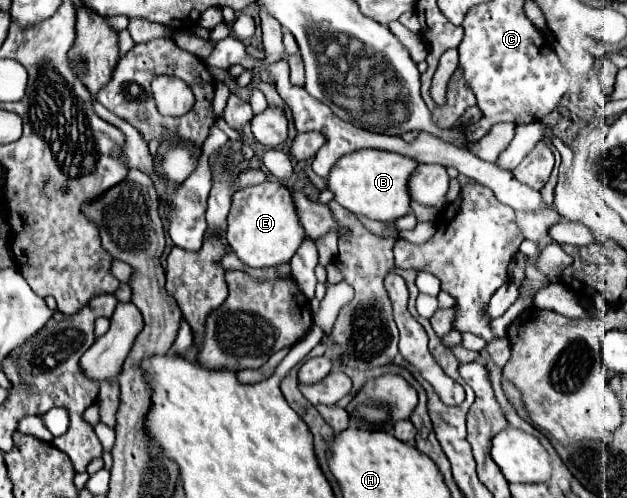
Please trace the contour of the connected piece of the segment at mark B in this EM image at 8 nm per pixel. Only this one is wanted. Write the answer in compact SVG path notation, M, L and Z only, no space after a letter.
M363 148L359 152L353 152L351 156L343 156L343 160L335 164L335 168L327 176L327 188L335 194L335 200L353 214L363 214L371 220L381 222L395 222L411 210L407 180L415 168L417 160L411 160L409 156L387 150Z

